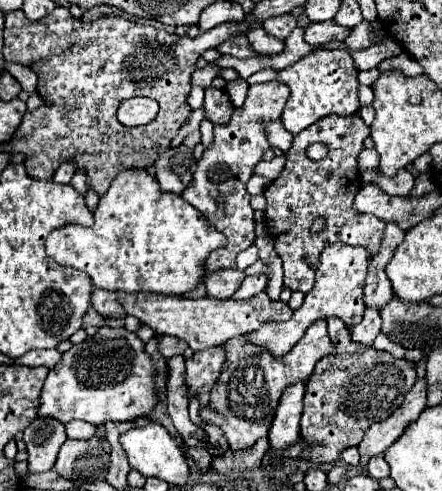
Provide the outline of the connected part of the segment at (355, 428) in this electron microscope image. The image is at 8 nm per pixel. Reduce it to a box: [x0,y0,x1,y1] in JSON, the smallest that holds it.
[300,318,416,464]

